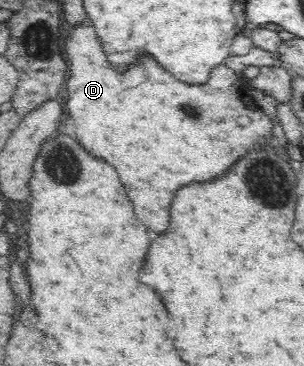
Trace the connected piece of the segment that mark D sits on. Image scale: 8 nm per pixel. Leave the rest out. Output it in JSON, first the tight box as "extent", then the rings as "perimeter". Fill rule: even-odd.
{"extent":[63,26,273,232],"perimeter":[[[76,26],[66,39],[66,60],[70,68],[70,80],[66,82],[63,95],[66,99],[66,116],[74,120],[74,132],[82,148],[114,166],[118,172],[134,212],[154,232],[164,232],[170,224],[170,202],[178,188],[190,182],[208,182],[228,172],[234,162],[254,150],[273,150],[272,120],[253,104],[244,92],[241,80],[226,64],[215,66],[208,82],[202,85],[188,85],[176,80],[154,60],[142,56],[124,74],[114,72],[108,66],[106,54],[96,40],[92,26]]]}

